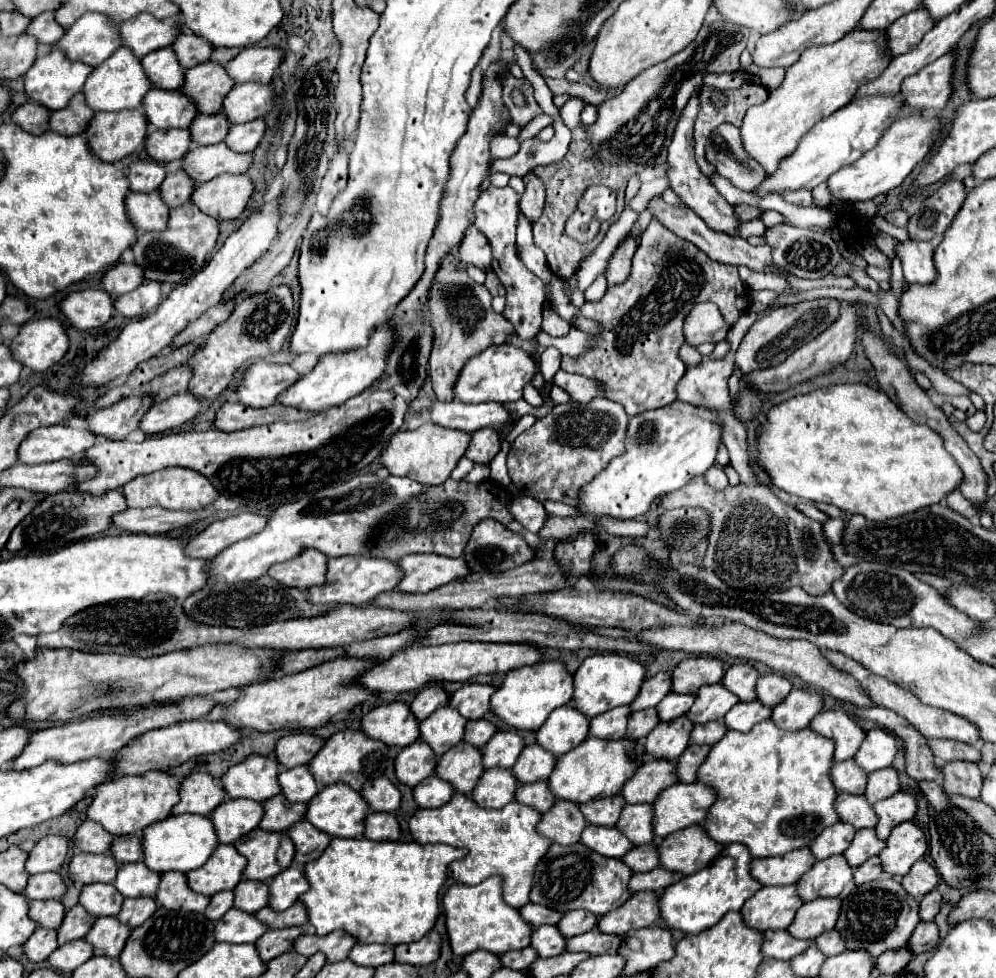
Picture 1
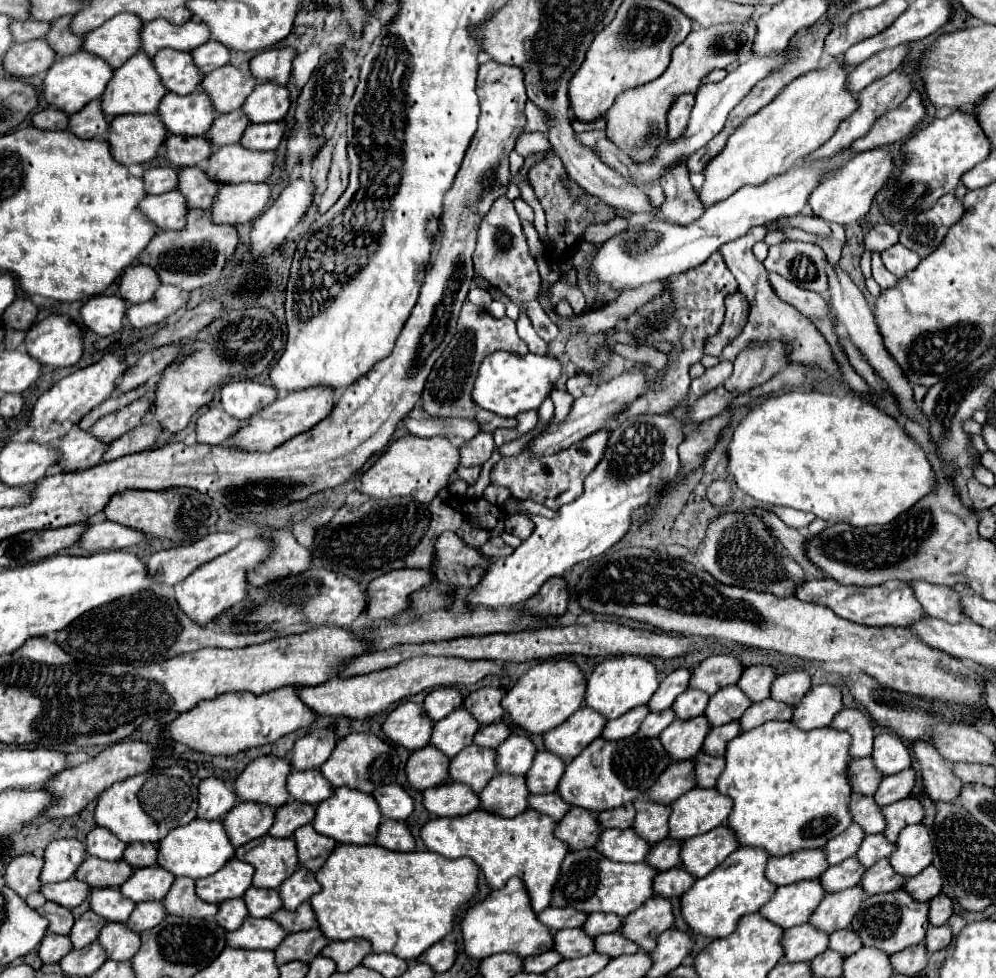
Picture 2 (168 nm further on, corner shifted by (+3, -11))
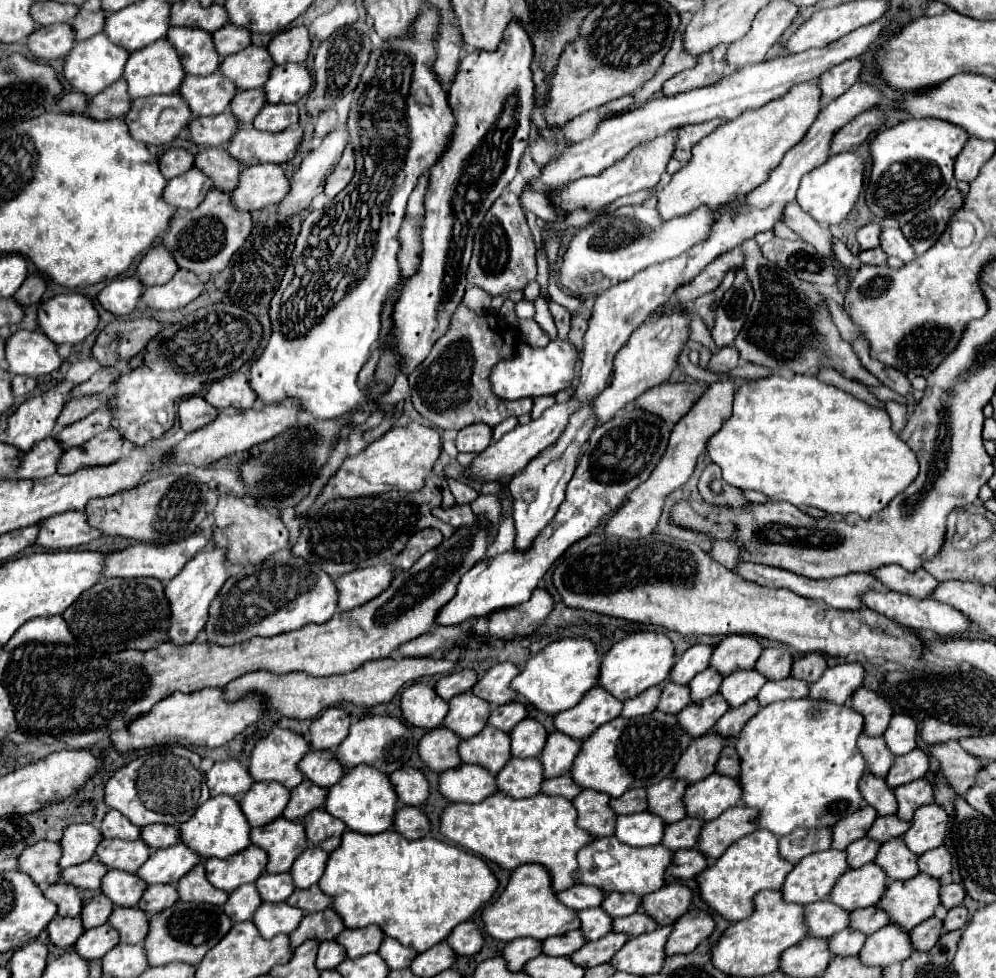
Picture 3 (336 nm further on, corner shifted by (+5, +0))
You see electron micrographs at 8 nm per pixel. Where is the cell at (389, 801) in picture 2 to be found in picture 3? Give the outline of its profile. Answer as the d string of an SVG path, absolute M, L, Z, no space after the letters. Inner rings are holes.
M402 768L402 770L396 770L390 776L390 780L392 780L392 784L394 784L394 788L396 788L398 798L400 798L402 804L420 806L430 796L428 778L418 768Z

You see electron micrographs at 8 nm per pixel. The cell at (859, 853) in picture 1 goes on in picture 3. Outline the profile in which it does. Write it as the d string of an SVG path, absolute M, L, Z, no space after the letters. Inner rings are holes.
M896 814L890 816L878 816L876 822L872 824L872 828L868 830L868 838L874 838L876 842L886 842L890 838L902 836L908 828L912 826L912 822L904 822L900 820Z

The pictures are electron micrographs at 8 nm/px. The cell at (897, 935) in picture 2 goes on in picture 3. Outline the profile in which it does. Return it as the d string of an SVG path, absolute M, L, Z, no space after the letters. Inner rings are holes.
M918 874L910 880L888 882L880 908L888 912L892 922L912 930L916 924L928 920L940 904L940 880L928 874Z

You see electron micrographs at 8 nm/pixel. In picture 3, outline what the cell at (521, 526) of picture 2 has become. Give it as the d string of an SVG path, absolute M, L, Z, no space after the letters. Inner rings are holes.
M506 518L506 520L502 520L494 542L490 544L490 548L486 552L486 558L490 560L490 558L494 558L498 554L510 552L512 548L514 548L514 520L512 518Z

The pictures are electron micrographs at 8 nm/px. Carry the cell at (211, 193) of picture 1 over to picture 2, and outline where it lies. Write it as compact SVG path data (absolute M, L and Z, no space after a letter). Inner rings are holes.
M236 183L220 185L210 207L212 219L218 225L250 223L270 203L270 187L266 183Z

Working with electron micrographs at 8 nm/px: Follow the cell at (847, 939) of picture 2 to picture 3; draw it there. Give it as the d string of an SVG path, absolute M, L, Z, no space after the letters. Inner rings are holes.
M868 906L868 908L858 908L850 914L850 928L860 930L864 934L874 934L882 926L890 922L888 914L878 908L878 906Z

